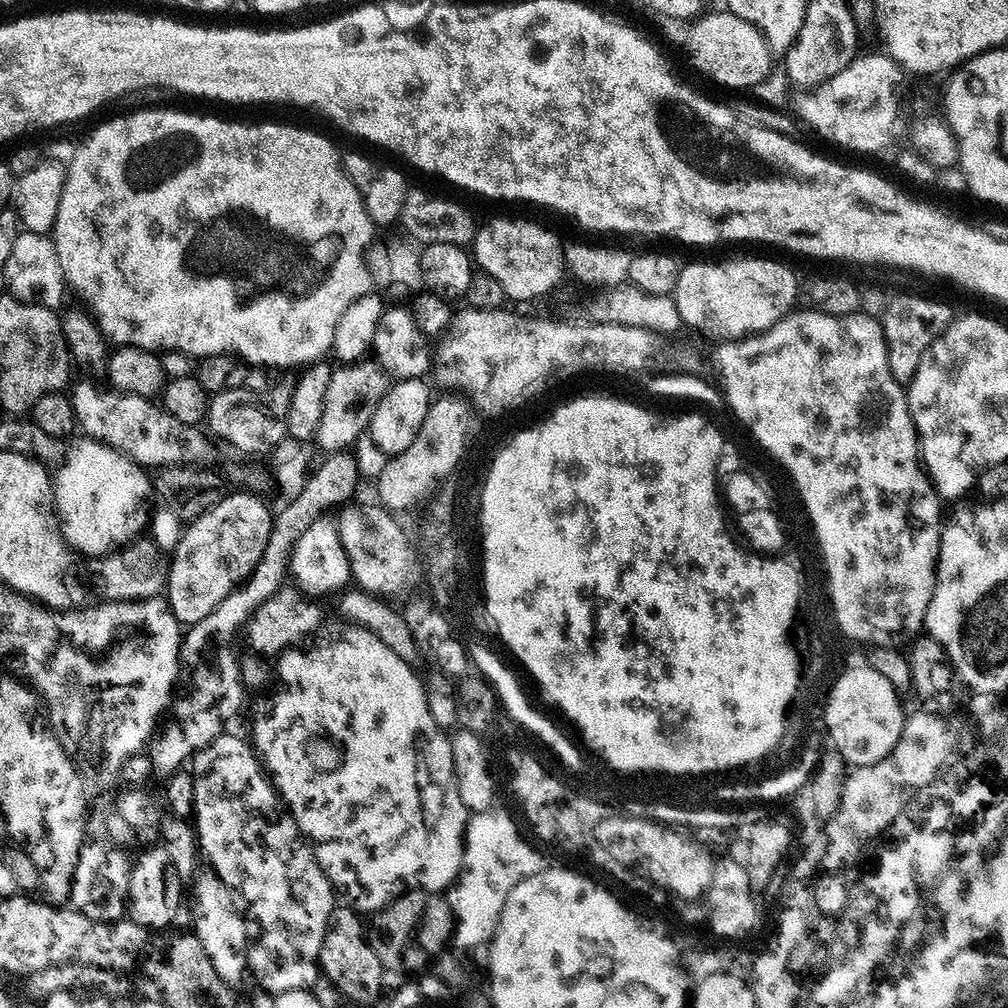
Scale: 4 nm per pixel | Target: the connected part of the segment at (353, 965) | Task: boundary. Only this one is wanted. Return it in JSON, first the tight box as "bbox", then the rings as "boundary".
{"bbox":[320,906,386,1004],"boundary":[[[351,906],[333,907],[326,934],[322,938],[322,950],[320,951],[320,971],[340,991],[345,1001],[353,1000],[356,1004],[372,1004],[380,996],[384,988],[386,973],[378,962],[378,954],[368,941],[366,924],[361,913]]]}

